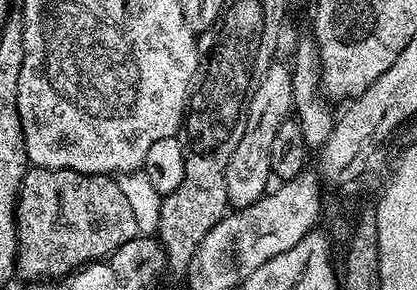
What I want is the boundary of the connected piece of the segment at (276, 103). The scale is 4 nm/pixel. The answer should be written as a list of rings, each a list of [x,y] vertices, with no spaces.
[[[279,61],[271,62],[266,75],[260,81],[252,101],[248,105],[248,117],[244,125],[244,137],[240,137],[240,145],[232,149],[232,157],[226,170],[228,197],[235,208],[250,206],[267,194],[271,186],[272,141],[276,138],[276,129],[291,114],[294,107],[293,85],[288,78],[288,67]]]

